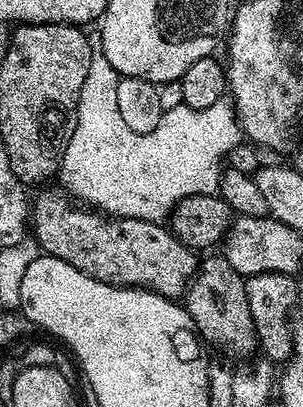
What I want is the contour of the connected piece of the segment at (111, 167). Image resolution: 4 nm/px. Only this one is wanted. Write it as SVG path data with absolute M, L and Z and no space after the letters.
M95 50L88 62L84 90L80 90L76 126L68 150L64 150L61 187L75 201L111 218L155 222L165 221L184 198L215 195L226 155L244 140L233 103L224 98L208 110L192 110L182 103L162 113L156 130L136 134L120 118L116 103L119 79L112 62Z

